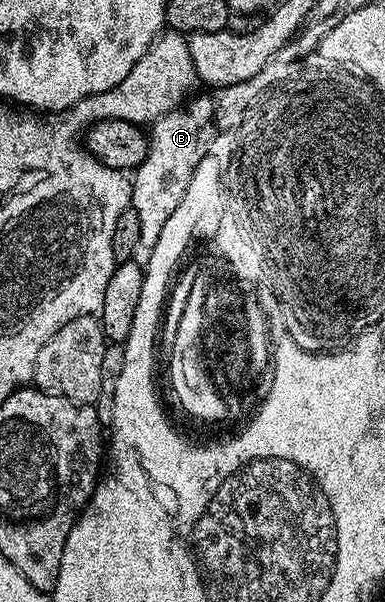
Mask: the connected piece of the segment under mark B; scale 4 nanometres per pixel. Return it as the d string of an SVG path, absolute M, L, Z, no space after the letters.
M268 64L259 73L254 73L254 77L250 77L252 83L242 81L238 85L214 87L205 90L205 95L198 96L199 94L197 94L195 97L189 98L176 110L166 113L151 124L148 156L146 161L142 161L142 165L136 168L134 178L131 180L132 190L136 193L136 206L139 207L138 221L144 223L144 232L140 237L139 247L134 247L131 262L137 263L142 268L148 266L150 253L154 253L154 245L158 245L158 233L162 233L162 225L166 225L166 221L170 221L170 213L174 213L174 209L178 209L178 201L182 201L182 197L192 180L194 169L198 169L202 157L210 149L217 134L221 131L231 131L239 127L241 121L246 117L246 112L253 106L254 101L261 98L262 89L256 87L256 83L260 83L260 75L268 75Z

